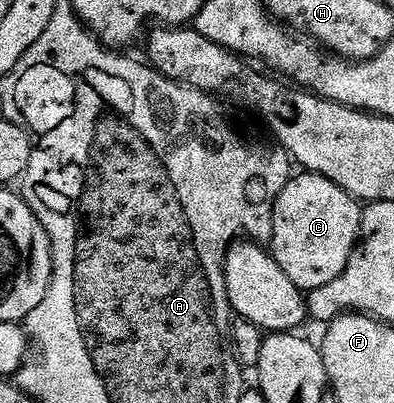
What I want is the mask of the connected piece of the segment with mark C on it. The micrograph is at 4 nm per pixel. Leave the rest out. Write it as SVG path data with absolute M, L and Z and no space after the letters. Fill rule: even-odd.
M301 172L290 177L289 182L279 192L273 202L273 241L271 243L271 257L287 272L291 284L295 284L303 292L323 288L323 284L331 284L335 276L347 268L349 257L353 255L361 233L362 203L351 197L339 184L324 178L322 174Z

